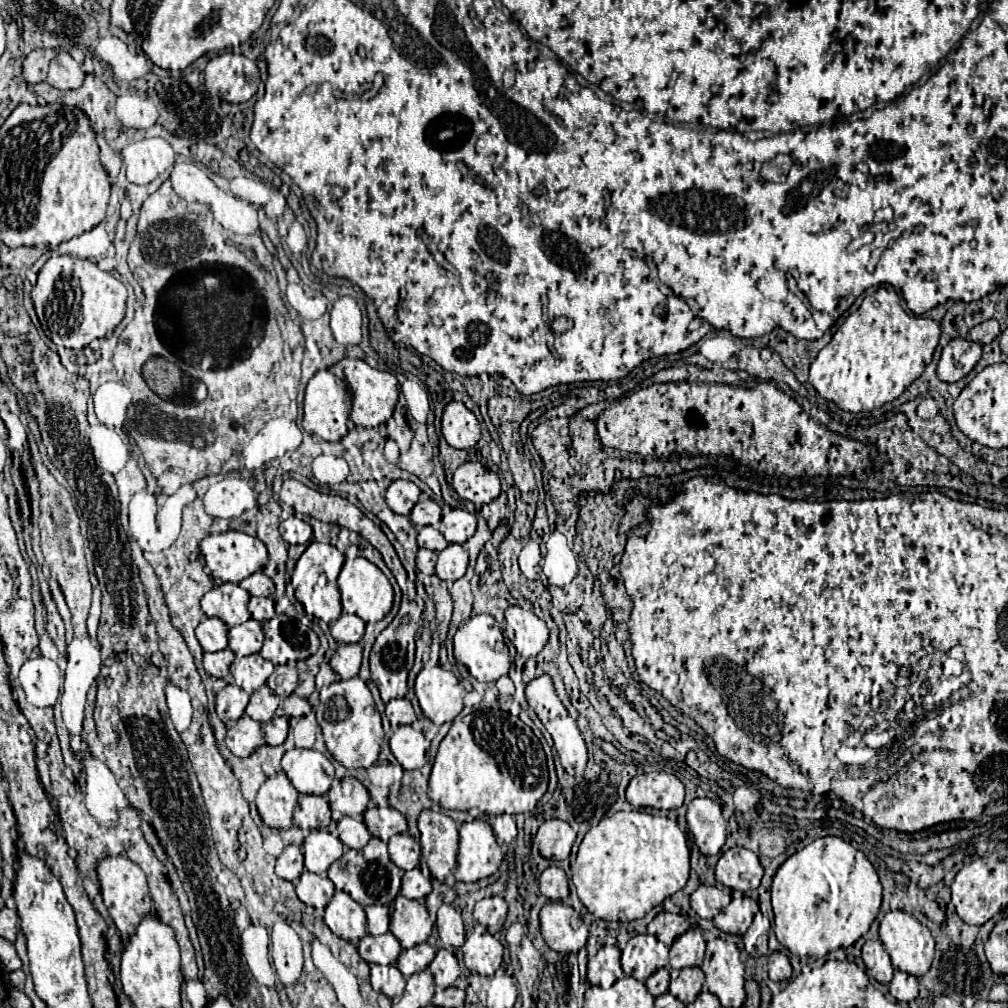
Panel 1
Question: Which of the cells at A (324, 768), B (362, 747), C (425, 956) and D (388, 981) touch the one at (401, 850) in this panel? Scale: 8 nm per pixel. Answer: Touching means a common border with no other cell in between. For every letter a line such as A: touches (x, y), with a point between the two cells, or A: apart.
A: apart
B: apart
C: apart
D: apart

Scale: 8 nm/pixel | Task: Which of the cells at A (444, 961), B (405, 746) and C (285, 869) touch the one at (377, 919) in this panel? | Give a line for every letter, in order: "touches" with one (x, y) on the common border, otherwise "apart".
A: apart
B: apart
C: apart

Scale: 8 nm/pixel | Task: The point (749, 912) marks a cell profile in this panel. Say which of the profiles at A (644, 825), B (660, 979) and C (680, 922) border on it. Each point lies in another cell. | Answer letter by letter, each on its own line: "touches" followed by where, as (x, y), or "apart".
A: apart
B: apart
C: apart

